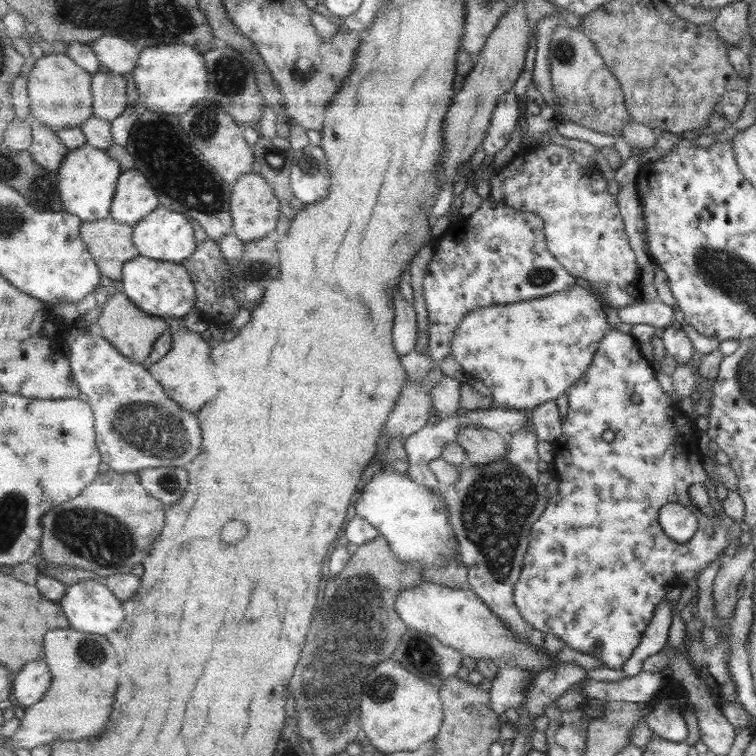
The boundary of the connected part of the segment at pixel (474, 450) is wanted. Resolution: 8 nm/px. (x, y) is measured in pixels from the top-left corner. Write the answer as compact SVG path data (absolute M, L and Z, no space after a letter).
M484 424L464 425L459 443L468 451L469 460L474 465L500 461L508 454L506 442L500 440L500 431Z

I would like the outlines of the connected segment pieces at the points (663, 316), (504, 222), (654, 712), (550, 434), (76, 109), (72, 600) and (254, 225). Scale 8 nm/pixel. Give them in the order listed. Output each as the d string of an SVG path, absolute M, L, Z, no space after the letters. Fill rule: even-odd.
M642 300L619 310L621 323L647 324L655 328L667 329L675 324L674 310L661 300Z
M490 195L484 200L480 210L471 217L454 222L453 227L445 232L428 265L424 281L424 294L430 312L430 342L427 352L438 362L455 356L456 331L459 331L460 324L463 324L464 318L470 316L472 311L493 304L522 303L539 299L574 286L576 277L564 270L563 265L547 247L544 220L534 213L510 208Z
M664 703L650 706L646 719L650 730L666 740L684 743L687 739L689 730L685 719L680 712L670 710Z
M547 400L532 409L532 420L529 420L528 427L534 430L540 440L552 443L562 434L562 422L556 401Z
M38 54L38 63L29 71L29 93L33 115L53 129L78 128L95 117L94 76L66 54Z
M98 580L70 586L62 604L72 626L82 632L110 634L126 620L127 610L122 600Z
M255 173L243 175L233 190L235 233L246 242L276 236L280 208L282 208L282 204L280 204L280 198L275 192L275 186L266 177Z

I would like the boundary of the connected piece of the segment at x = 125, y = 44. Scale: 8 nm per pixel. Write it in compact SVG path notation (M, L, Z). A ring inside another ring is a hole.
M106 36L95 41L94 52L101 64L120 75L134 73L139 67L142 50L134 46L134 42L120 36Z

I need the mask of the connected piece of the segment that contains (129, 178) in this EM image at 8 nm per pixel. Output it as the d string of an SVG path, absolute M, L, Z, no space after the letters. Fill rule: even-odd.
M134 168L123 172L111 216L118 221L137 225L160 205L158 190L140 169Z

